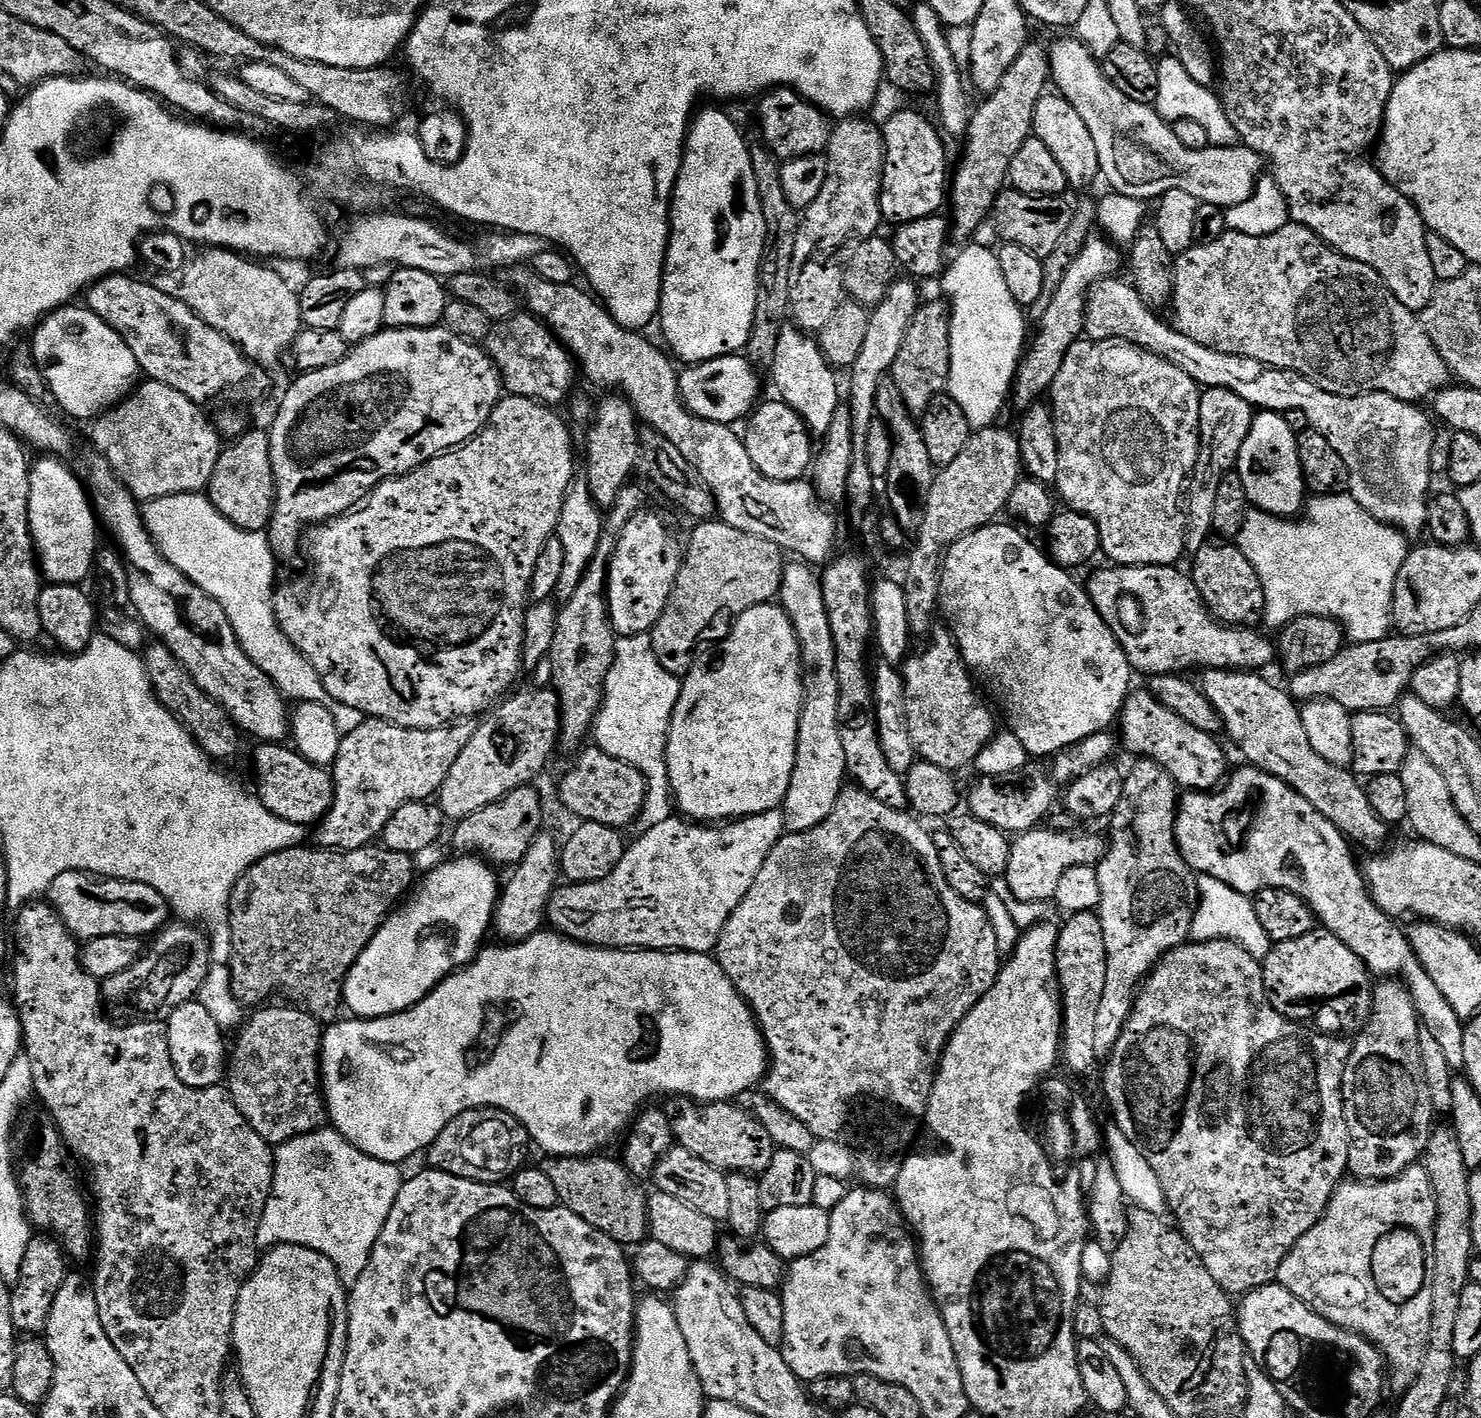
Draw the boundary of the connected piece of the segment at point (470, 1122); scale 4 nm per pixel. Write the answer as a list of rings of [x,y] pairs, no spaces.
[[[471,1108],[454,1118],[438,1134],[438,1138],[426,1149],[428,1168],[454,1174],[458,1178],[477,1180],[483,1184],[495,1184],[511,1177],[525,1167],[530,1149],[526,1126],[509,1112],[497,1108]]]

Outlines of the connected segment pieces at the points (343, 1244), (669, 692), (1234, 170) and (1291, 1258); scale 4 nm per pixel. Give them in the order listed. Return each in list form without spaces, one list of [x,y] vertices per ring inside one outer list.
[[[328,1126],[321,1128],[319,1132],[311,1132],[279,1145],[274,1155],[276,1165],[272,1189],[266,1210],[262,1214],[262,1222],[258,1226],[257,1245],[264,1250],[276,1248],[280,1244],[318,1250],[318,1254],[334,1262],[340,1281],[345,1286],[356,1284],[358,1278],[362,1278],[362,1270],[366,1270],[370,1262],[374,1242],[378,1242],[390,1218],[390,1210],[394,1210],[394,1198],[398,1198],[402,1183],[401,1169],[358,1150],[346,1137]]]
[[[651,635],[622,636],[617,639],[615,661],[604,683],[604,703],[600,706],[594,725],[594,744],[606,754],[610,754],[610,758],[618,758],[634,766],[634,770],[642,774],[644,784],[648,789],[644,799],[644,808],[635,822],[635,827],[640,832],[650,830],[658,826],[658,822],[666,822],[674,816],[674,801],[668,773],[668,736],[672,729],[675,710],[679,706],[681,687],[681,677],[670,674],[662,668],[662,662],[658,662],[652,649]]]
[[[1060,40],[1053,46],[1052,70],[1056,84],[1060,87],[1057,88],[1059,95],[1068,100],[1070,106],[1074,106],[1074,110],[1078,110],[1078,114],[1082,114],[1082,120],[1090,126],[1090,132],[1099,150],[1103,179],[1106,184],[1108,180],[1108,188],[1113,193],[1145,202],[1156,202],[1168,191],[1182,190],[1200,200],[1201,205],[1213,204],[1216,210],[1233,208],[1252,197],[1262,176],[1262,158],[1255,150],[1243,146],[1209,146],[1203,150],[1190,150],[1178,138],[1175,127],[1161,118],[1153,105],[1134,102],[1134,98],[1126,98],[1126,94],[1118,90],[1105,65],[1096,61],[1095,54],[1087,48],[1089,45],[1081,40]]]
[[[1413,1166],[1395,1176],[1393,1180],[1348,1183],[1341,1183],[1324,1211],[1324,1217],[1316,1223],[1314,1230],[1310,1230],[1292,1247],[1278,1270],[1276,1280],[1286,1290],[1290,1290],[1290,1294],[1298,1294],[1299,1300],[1300,1294],[1306,1294],[1308,1288],[1318,1282],[1322,1274],[1346,1274],[1352,1264],[1364,1260],[1368,1260],[1368,1264],[1376,1264],[1378,1248],[1370,1248],[1372,1242],[1384,1242],[1392,1234],[1406,1232],[1412,1236],[1414,1232],[1416,1242],[1426,1246],[1426,1250],[1437,1251],[1436,1192],[1432,1189],[1432,1179],[1427,1169]]]

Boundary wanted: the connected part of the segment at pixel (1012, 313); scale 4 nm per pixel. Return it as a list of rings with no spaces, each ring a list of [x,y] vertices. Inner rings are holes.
[[[972,244],[969,248],[961,250],[956,262],[951,263],[947,269],[946,277],[948,281],[945,282],[944,288],[948,291],[947,299],[950,301],[950,311],[952,313],[952,347],[954,355],[952,358],[952,379],[950,381],[950,396],[951,399],[958,406],[962,406],[962,414],[966,414],[966,418],[971,422],[973,429],[983,430],[991,428],[997,423],[996,420],[1000,416],[1000,411],[1004,408],[1004,403],[1010,400],[1010,393],[1013,391],[1013,385],[1016,383],[1017,372],[1020,368],[1022,359],[1026,355],[1026,342],[1024,346],[1024,339],[1028,336],[1028,324],[1024,321],[1026,316],[1025,309],[1020,307],[1020,302],[1010,290],[1010,286],[1006,282],[1006,278],[1002,278],[1002,266],[1000,265],[1000,257],[995,251],[991,252],[988,248],[983,248],[980,244]]]

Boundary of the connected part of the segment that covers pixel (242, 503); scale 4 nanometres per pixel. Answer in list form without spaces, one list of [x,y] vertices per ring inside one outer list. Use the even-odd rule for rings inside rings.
[[[249,430],[235,442],[223,449],[220,462],[213,474],[213,480],[206,489],[206,495],[212,504],[234,526],[247,532],[267,533],[272,522],[276,505],[276,478],[270,454],[268,432]]]

